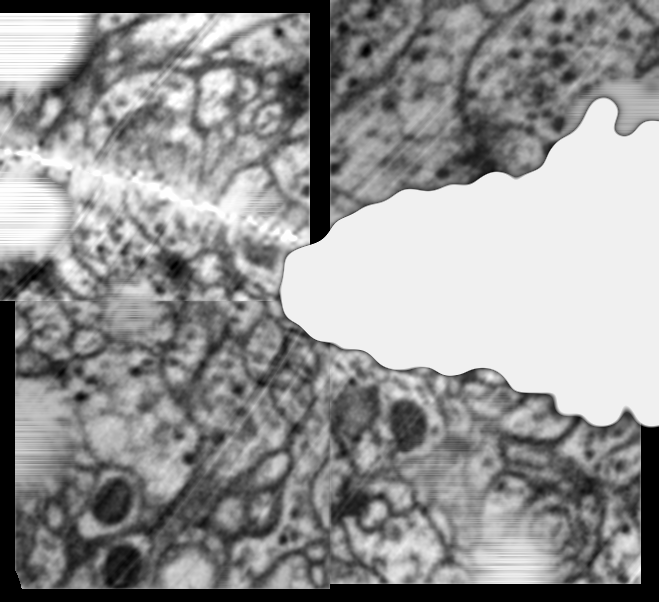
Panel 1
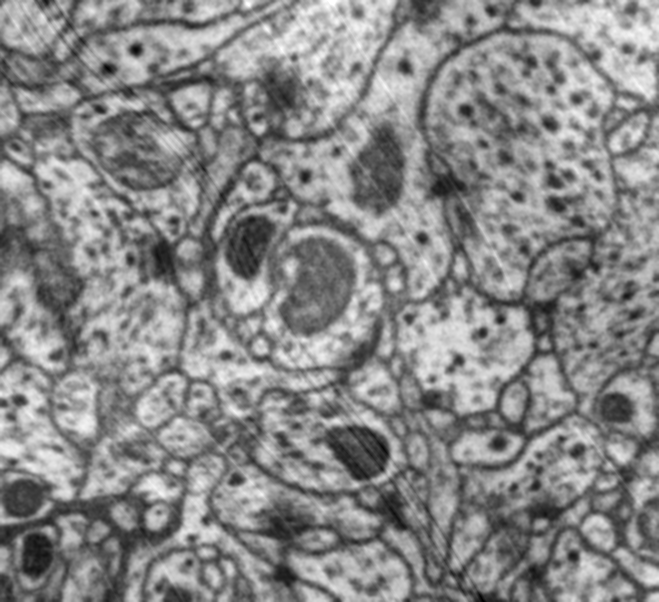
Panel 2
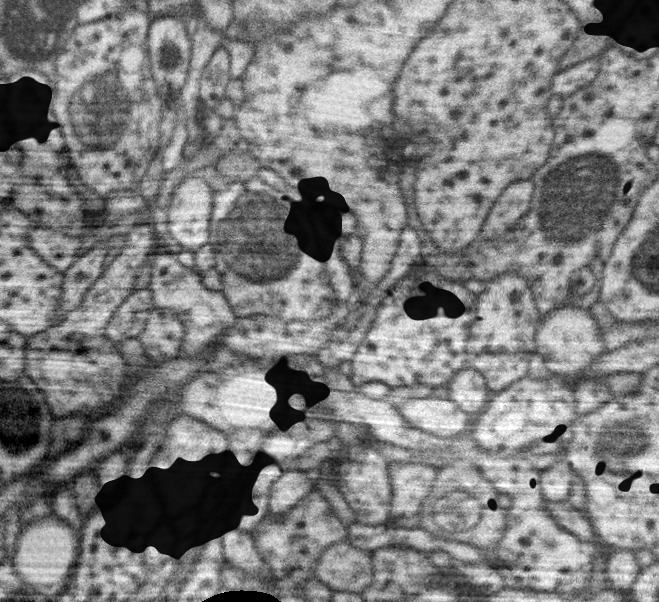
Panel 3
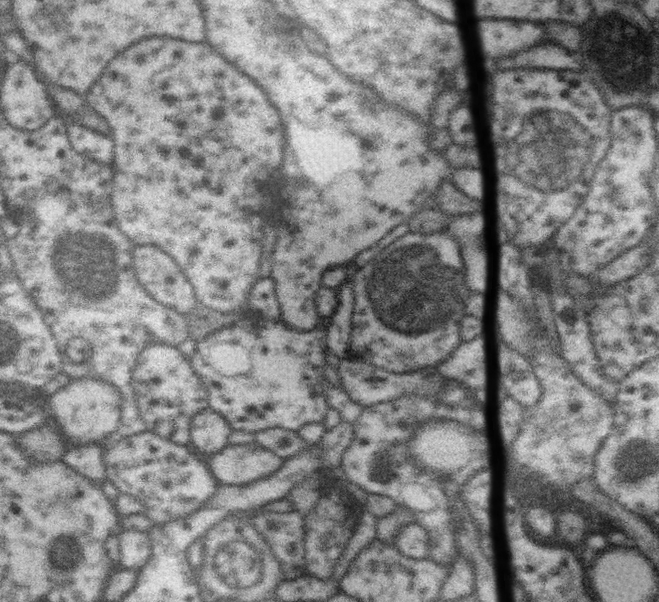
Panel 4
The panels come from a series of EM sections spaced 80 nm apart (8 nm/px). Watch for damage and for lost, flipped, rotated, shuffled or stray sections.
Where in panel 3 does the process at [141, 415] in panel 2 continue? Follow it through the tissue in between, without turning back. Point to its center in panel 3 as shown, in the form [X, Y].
[129, 321]

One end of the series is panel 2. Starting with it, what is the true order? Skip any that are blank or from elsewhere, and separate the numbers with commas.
2, 1, 4, 3

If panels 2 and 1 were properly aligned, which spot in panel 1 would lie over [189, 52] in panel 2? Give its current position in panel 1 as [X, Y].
[214, 39]

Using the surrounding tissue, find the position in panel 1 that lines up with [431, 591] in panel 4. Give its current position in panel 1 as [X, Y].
[369, 559]

